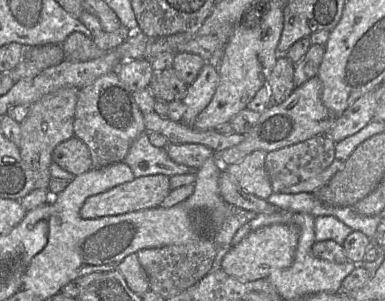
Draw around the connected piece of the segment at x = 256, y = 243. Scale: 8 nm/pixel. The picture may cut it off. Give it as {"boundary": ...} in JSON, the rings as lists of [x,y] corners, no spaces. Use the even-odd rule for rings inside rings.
{"boundary":[[[272,224],[261,227],[250,232],[237,245],[229,249],[222,260],[221,269],[241,282],[267,278],[272,271],[292,265],[298,238],[299,231],[292,224]]]}

